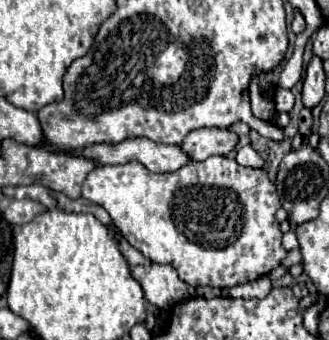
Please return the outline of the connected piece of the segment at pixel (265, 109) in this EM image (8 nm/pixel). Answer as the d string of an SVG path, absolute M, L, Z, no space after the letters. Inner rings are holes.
M250 78L250 102L252 102L252 114L256 118L262 118L262 120L270 120L272 114L274 114L274 106L272 102L264 100L262 94L260 94L260 88L258 88L258 78Z

